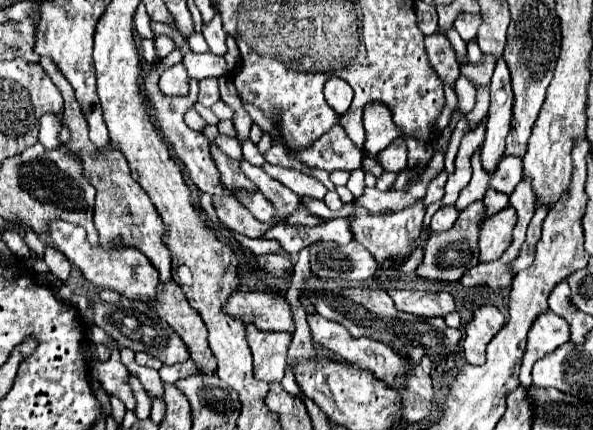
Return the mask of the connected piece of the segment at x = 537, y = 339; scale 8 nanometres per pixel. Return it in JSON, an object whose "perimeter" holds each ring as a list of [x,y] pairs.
{"perimeter":[[[547,309],[545,313],[541,313],[535,323],[531,325],[529,331],[529,343],[527,343],[527,353],[523,357],[523,367],[521,367],[521,375],[519,381],[523,387],[531,387],[531,367],[535,361],[539,361],[541,357],[545,357],[547,353],[553,353],[559,345],[569,341],[569,329],[567,329],[567,321],[563,321],[559,315],[551,313],[551,309]]]}

